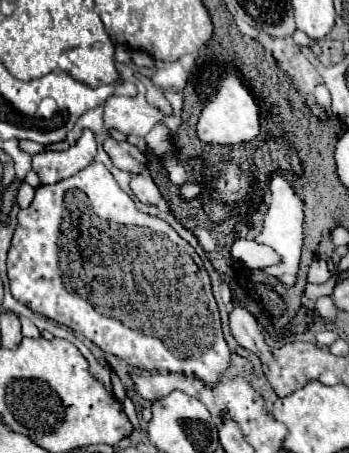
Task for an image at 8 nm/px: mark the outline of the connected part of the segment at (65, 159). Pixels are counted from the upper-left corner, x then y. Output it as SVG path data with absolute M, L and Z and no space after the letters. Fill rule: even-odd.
M84 130L74 146L64 152L42 152L32 158L32 168L40 176L40 186L60 182L86 168L96 156L96 138Z

